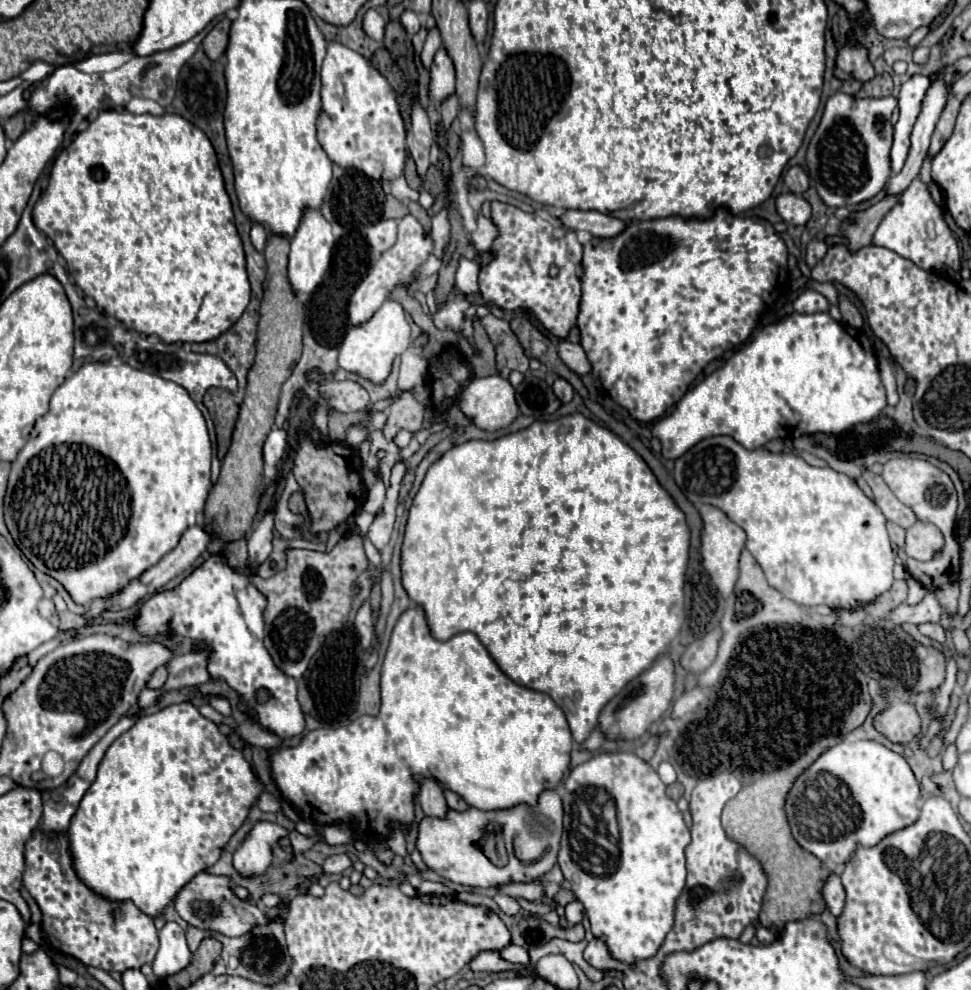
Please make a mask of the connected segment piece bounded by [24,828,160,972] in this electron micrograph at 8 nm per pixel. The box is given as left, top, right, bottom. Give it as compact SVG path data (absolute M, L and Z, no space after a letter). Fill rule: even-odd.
M40 828L26 842L24 888L42 910L42 932L46 944L64 952L86 966L106 972L124 972L142 968L158 952L158 930L154 920L140 912L132 902L112 904L88 890L76 876L68 854L66 834L44 834Z

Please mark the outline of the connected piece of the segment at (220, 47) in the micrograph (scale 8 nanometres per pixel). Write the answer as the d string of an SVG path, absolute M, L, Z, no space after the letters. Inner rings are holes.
M222 18L210 32L208 36L204 38L202 46L204 46L204 52L210 60L220 60L228 48L228 32L230 32L230 26L232 22L228 18Z

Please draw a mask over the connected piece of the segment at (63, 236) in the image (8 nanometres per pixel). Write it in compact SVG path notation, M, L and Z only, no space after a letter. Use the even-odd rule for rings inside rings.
M102 110L88 124L88 128L70 142L70 146L58 153L50 170L48 188L36 202L32 216L34 216L36 228L54 242L56 250L66 260L66 272L72 276L76 286L88 298L92 298L96 306L100 306L106 314L114 316L126 328L136 330L140 334L156 335L168 344L214 340L242 316L244 308L250 302L250 282L246 276L244 250L242 250L242 242L234 226L234 212L232 212L228 192L224 188L216 152L208 136L204 136L200 128L196 128L190 120L184 120L178 114L154 116L154 114L130 114L130 112L118 112L118 110Z

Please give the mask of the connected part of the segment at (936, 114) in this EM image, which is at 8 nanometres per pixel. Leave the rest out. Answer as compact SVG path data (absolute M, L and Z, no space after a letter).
M936 80L930 84L928 94L926 94L924 104L922 104L922 112L914 124L914 130L910 136L912 144L910 144L906 164L904 164L902 172L898 172L890 178L888 194L904 192L910 186L910 182L918 176L920 166L922 166L926 152L928 152L928 146L930 146L930 136L932 136L934 126L944 110L944 104L946 104L946 86L942 80Z

